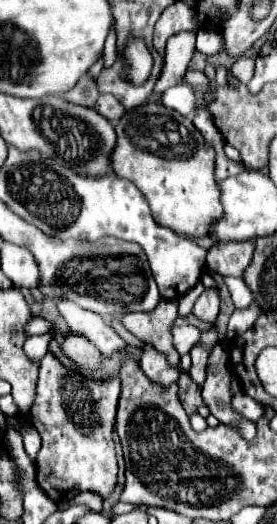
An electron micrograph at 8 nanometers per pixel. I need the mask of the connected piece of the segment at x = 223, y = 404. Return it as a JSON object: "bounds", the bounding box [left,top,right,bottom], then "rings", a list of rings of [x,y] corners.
{"bounds":[201,345,257,441],"rings":[[[217,345],[208,360],[207,378],[201,391],[205,405],[211,415],[219,419],[219,423],[233,427],[243,439],[251,441],[257,435],[257,423],[243,419],[239,411],[231,407],[233,399],[233,375],[227,351]]]}

